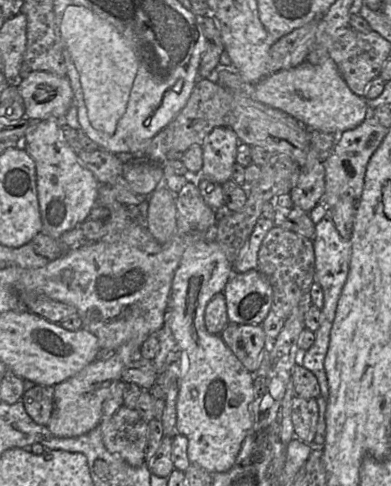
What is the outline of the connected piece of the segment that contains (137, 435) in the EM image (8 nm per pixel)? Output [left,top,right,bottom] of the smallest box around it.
[99,405,148,467]

